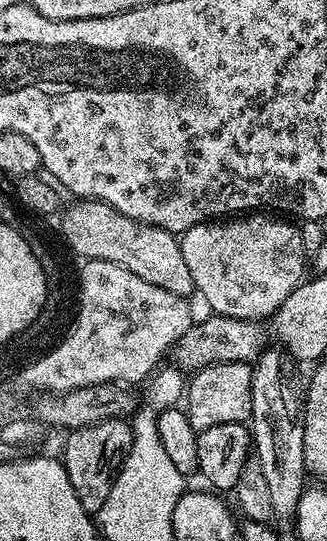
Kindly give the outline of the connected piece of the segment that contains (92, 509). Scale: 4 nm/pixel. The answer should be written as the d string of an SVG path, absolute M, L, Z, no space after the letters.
M124 417L108 418L90 426L70 430L64 436L66 438L63 461L67 476L71 480L71 488L75 488L79 504L83 504L90 516L95 516L107 501L107 492L111 492L113 478L129 454L133 443L133 427Z

